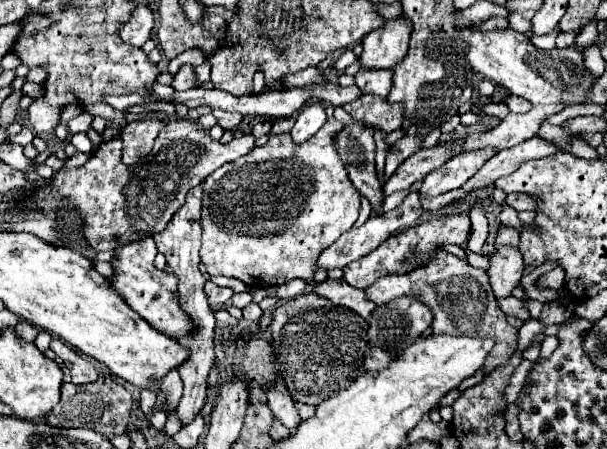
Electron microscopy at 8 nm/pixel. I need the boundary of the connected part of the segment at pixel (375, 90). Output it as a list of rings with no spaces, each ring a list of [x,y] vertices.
[[[360,70],[354,78],[362,94],[372,94],[372,96],[388,98],[390,86],[394,86],[390,70]]]

